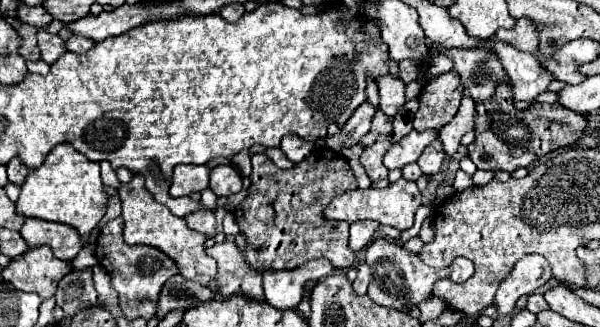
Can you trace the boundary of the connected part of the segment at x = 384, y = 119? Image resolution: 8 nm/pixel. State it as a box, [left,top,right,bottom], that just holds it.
[360,110,392,146]

